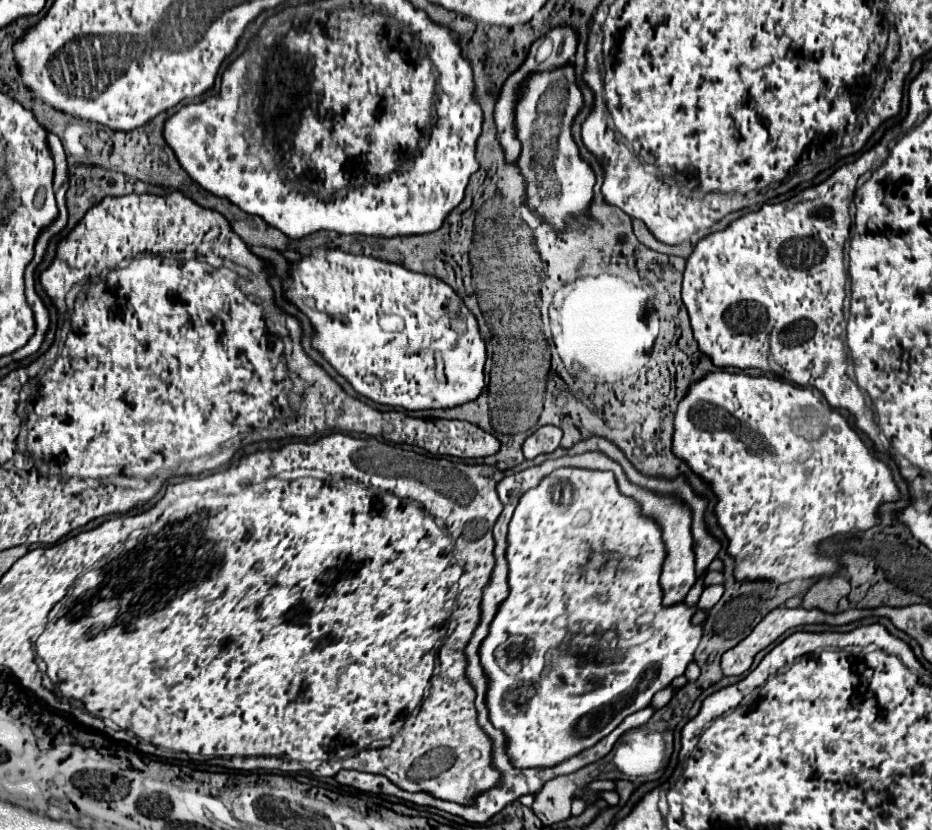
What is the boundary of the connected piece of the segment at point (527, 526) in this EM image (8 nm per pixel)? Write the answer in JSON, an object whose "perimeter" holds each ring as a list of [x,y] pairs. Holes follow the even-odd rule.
{"perimeter":[[[560,468],[556,472],[552,472],[550,476],[546,476],[540,486],[528,490],[522,498],[520,504],[514,510],[512,522],[510,522],[510,530],[508,530],[508,542],[510,548],[506,552],[506,560],[510,566],[510,574],[508,574],[508,584],[510,584],[510,596],[504,600],[504,604],[500,604],[500,610],[494,618],[494,622],[490,624],[490,634],[484,640],[484,644],[480,646],[480,660],[482,666],[490,678],[490,690],[488,690],[488,708],[492,712],[492,708],[500,708],[500,702],[506,704],[514,704],[514,702],[528,702],[532,698],[538,698],[538,702],[528,702],[528,716],[526,720],[520,724],[522,726],[498,726],[506,732],[508,736],[508,754],[512,756],[512,762],[518,768],[550,768],[556,766],[558,762],[564,762],[588,748],[592,748],[596,742],[600,742],[604,736],[608,736],[626,716],[646,708],[654,694],[666,686],[670,686],[670,682],[678,676],[684,674],[686,666],[694,660],[694,650],[700,644],[702,638],[702,626],[694,626],[692,624],[692,616],[696,612],[696,608],[688,608],[686,604],[678,604],[678,606],[662,606],[662,588],[660,588],[660,568],[662,562],[666,558],[666,550],[662,544],[662,534],[660,528],[654,520],[640,516],[638,510],[638,502],[632,498],[626,498],[618,492],[616,480],[612,472],[596,472],[596,470],[580,470],[580,468]],[[570,488],[570,498],[566,500],[562,490]],[[592,559],[592,570],[588,568],[588,562]],[[598,595],[608,595],[606,602],[600,602]],[[576,644],[580,644],[580,648],[596,648],[596,644],[600,644],[600,656],[584,656],[584,652],[580,655],[573,656],[572,648],[576,648]]]}

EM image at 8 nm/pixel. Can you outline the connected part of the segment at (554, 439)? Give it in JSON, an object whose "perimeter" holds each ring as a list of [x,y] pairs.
{"perimeter":[[[542,426],[532,436],[526,438],[526,442],[522,446],[524,448],[524,456],[528,460],[532,460],[538,454],[554,452],[560,446],[560,438],[562,438],[560,428],[556,428],[556,426]]]}

